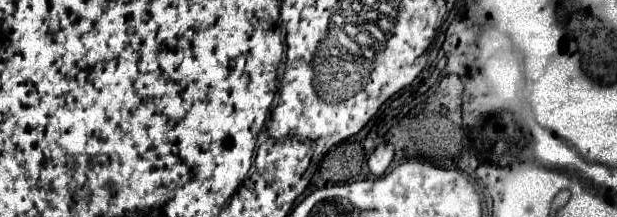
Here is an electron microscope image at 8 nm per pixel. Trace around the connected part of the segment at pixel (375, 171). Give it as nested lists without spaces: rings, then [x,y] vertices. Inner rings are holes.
[[[392,143],[378,145],[376,151],[368,157],[368,167],[370,167],[372,175],[380,177],[388,169],[388,165],[392,163],[392,159],[394,159],[394,145]]]

